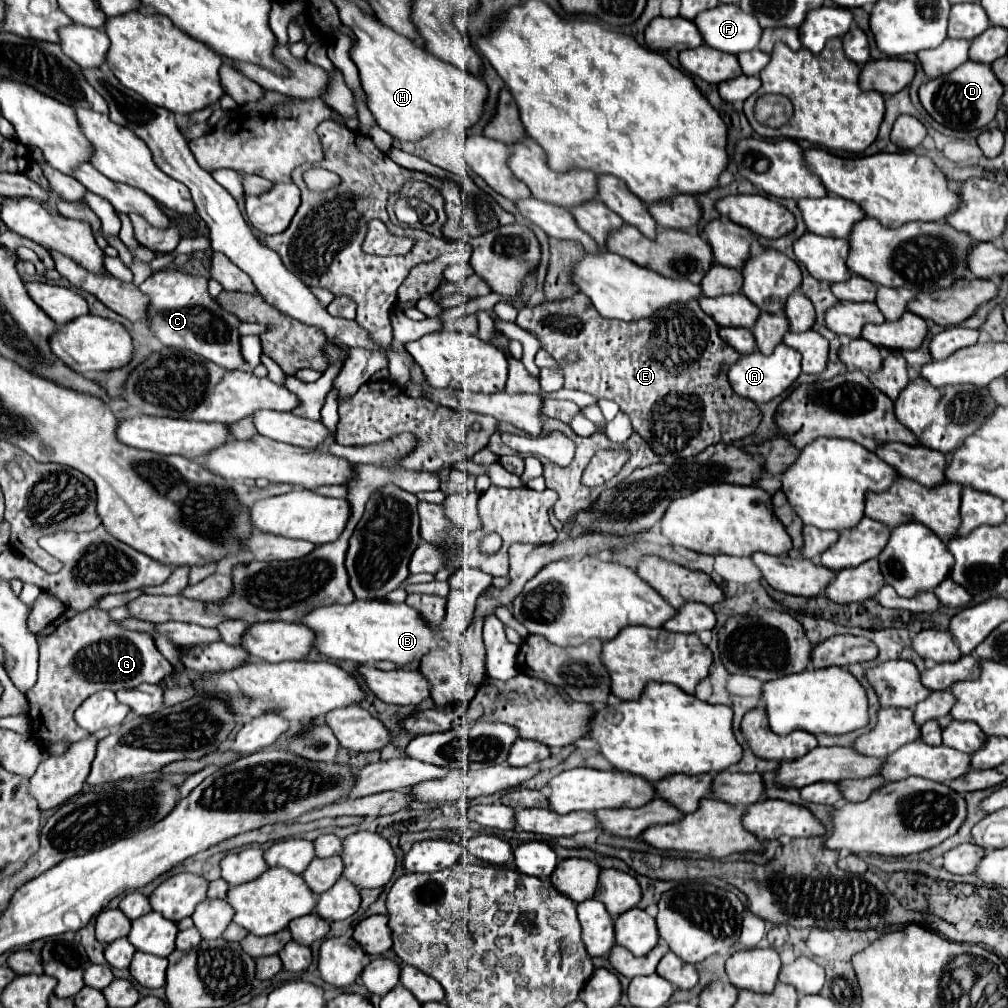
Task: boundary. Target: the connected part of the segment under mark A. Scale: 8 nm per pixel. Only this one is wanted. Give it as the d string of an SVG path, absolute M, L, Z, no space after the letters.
M779 344L771 356L763 356L761 352L753 352L749 356L741 356L735 366L729 370L729 382L735 394L753 400L755 404L765 404L785 392L801 374L801 354L785 344Z

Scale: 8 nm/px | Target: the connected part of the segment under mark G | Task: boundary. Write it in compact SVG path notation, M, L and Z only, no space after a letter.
M101 608L79 612L77 616L61 622L53 634L39 640L39 678L27 692L33 734L43 738L45 752L59 740L83 740L89 732L73 720L73 714L83 700L99 690L117 692L123 688L137 688L143 682L159 684L173 670L149 634L119 626L119 622Z

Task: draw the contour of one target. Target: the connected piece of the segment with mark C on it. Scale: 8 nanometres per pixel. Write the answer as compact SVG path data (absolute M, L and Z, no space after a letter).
M165 268L153 272L143 282L143 294L151 298L151 328L165 346L183 348L193 354L199 354L225 370L239 370L245 366L239 344L241 320L223 310L215 298L209 298L207 278L193 276L177 268Z

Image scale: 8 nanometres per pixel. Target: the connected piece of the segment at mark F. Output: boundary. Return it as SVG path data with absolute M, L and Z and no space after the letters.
M719 4L715 10L697 14L693 22L707 46L727 54L755 50L763 32L759 22L737 4Z

